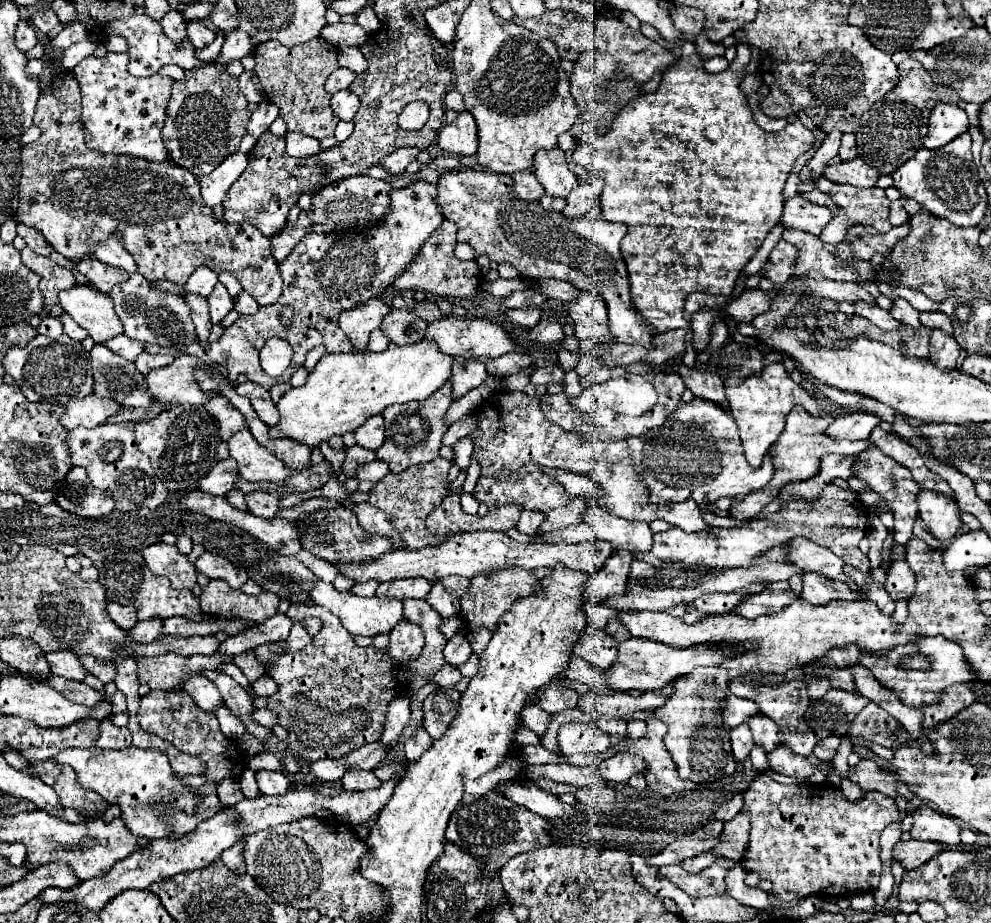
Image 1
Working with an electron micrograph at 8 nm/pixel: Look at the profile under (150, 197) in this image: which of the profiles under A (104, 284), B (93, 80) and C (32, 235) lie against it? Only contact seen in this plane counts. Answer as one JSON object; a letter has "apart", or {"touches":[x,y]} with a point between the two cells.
{"A":{"touches":[83,259]},"B":{"touches":[99,150]},"C":{"touches":[47,241]}}

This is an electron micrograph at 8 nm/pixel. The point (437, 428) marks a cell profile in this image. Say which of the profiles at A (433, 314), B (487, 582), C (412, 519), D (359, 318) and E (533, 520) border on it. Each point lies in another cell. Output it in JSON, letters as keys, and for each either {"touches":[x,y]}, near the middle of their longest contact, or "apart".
{"A":"apart","B":"apart","C":{"touches":[414,464]},"D":"apart","E":"apart"}

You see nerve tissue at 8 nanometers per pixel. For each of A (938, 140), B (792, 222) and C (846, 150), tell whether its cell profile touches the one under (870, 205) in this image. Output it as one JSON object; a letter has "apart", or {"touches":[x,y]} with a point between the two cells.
{"A":"apart","B":{"touches":[825,227]},"C":"apart"}

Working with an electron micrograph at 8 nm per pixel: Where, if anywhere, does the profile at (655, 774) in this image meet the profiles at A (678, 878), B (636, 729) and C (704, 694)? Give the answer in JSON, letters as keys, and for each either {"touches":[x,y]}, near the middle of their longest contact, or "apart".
{"A":"apart","B":{"touches":[642,736]},"C":{"touches":[669,751]}}

